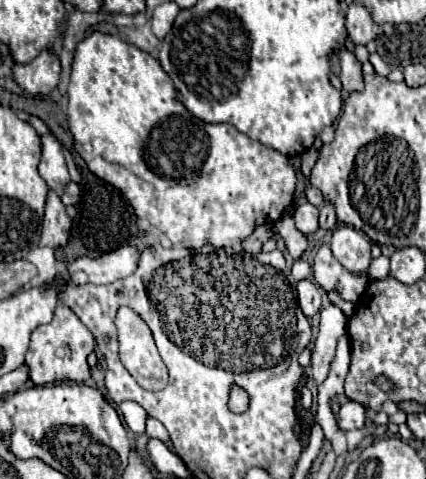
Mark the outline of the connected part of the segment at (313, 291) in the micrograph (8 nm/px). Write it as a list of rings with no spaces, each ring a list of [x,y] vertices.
[[[310,279],[298,281],[296,291],[298,291],[298,303],[300,303],[302,311],[306,313],[306,317],[312,317],[314,313],[320,311],[320,291],[314,281],[310,281]]]

